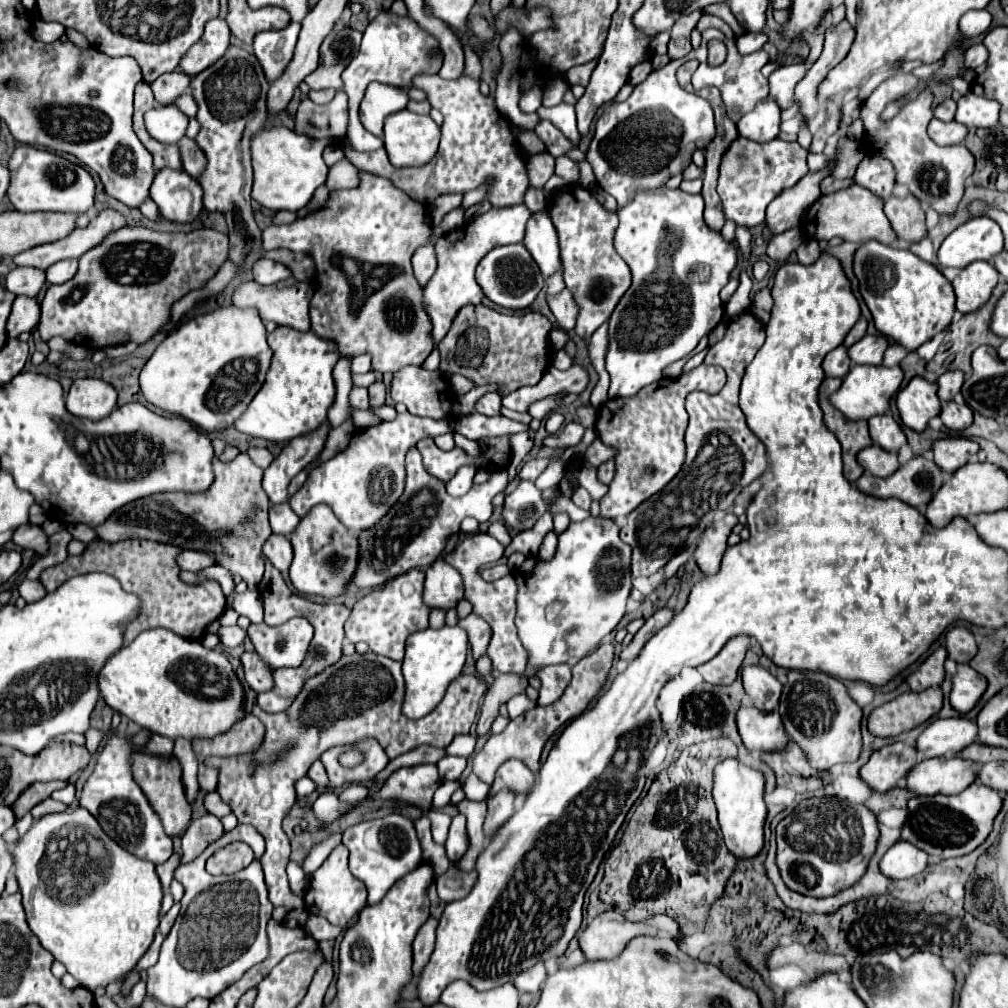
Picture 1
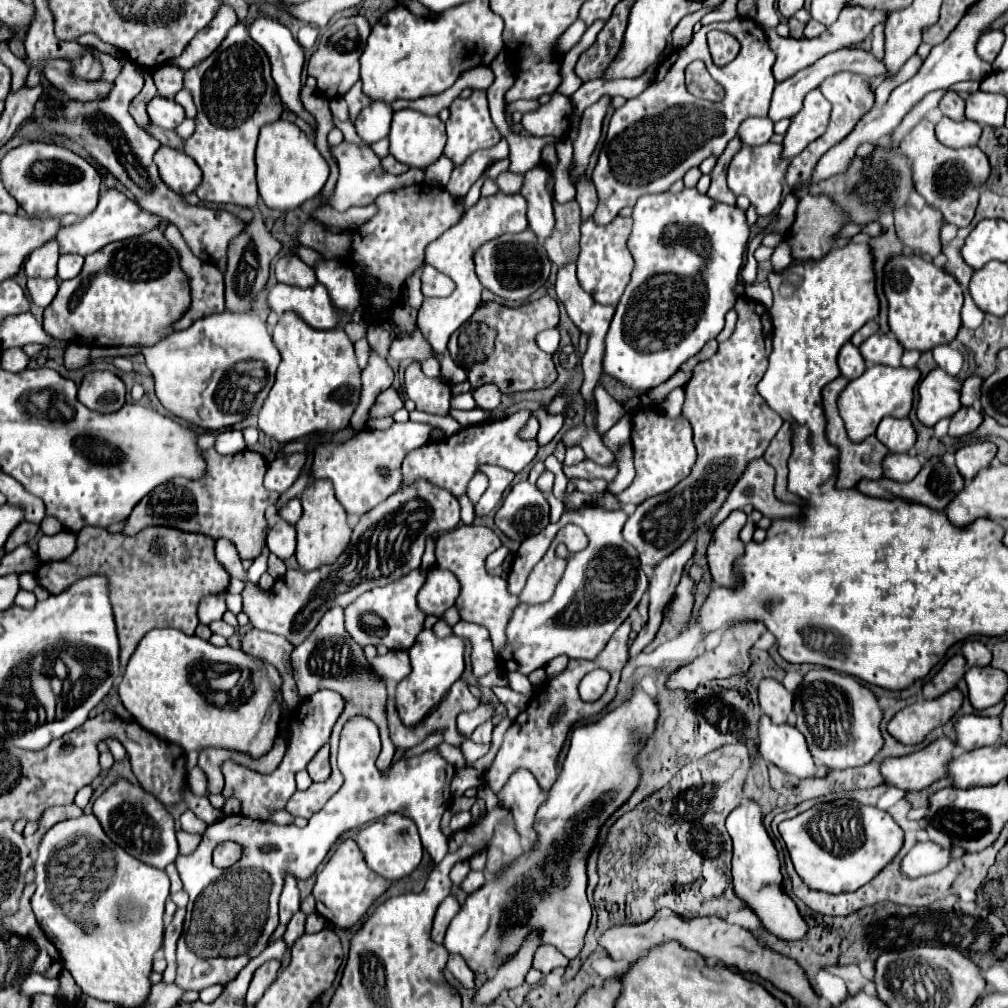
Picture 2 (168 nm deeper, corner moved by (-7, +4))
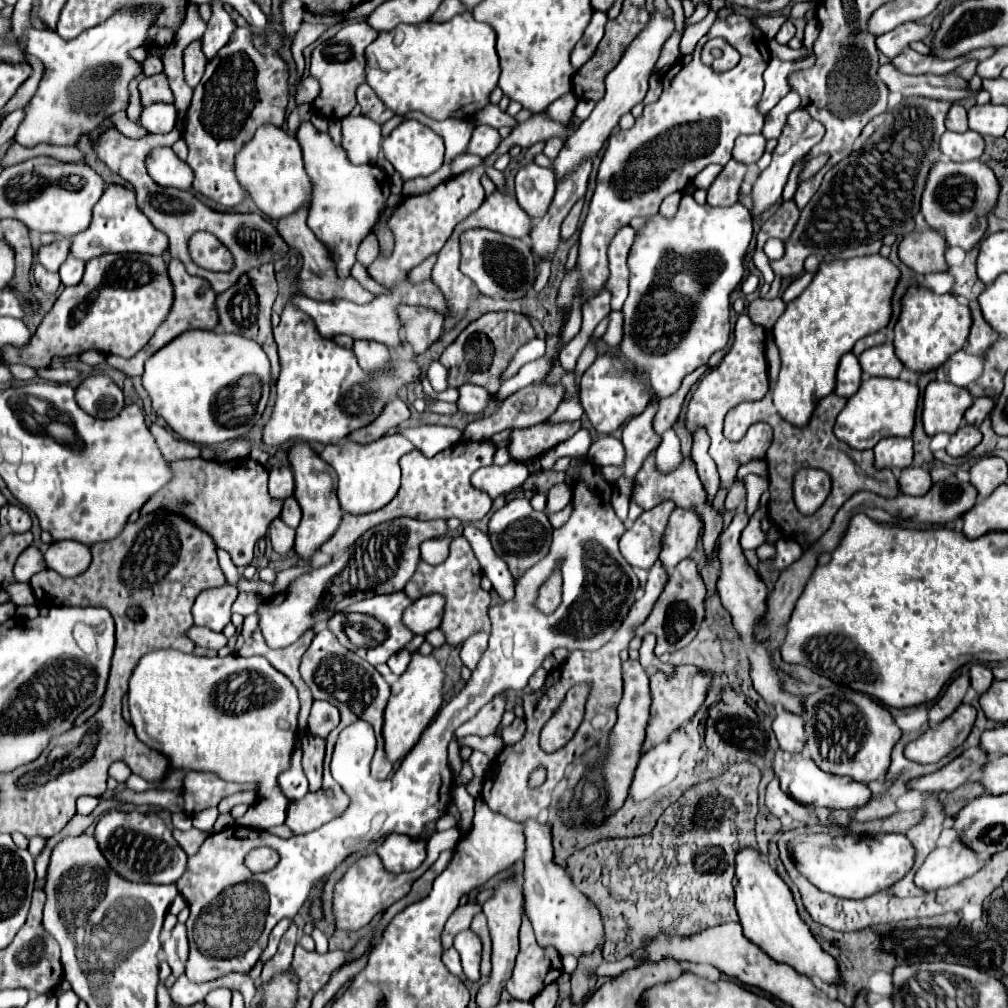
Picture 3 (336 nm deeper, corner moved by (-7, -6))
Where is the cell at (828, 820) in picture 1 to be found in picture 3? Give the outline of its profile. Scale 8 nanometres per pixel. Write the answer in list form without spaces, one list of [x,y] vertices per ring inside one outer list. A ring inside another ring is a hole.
[[[798,834],[788,842],[788,852],[806,880],[836,898],[868,898],[900,880],[914,864],[914,846],[904,834],[852,836],[852,834]]]

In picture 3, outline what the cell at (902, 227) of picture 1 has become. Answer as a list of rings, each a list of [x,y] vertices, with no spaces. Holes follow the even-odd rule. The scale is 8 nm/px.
[[[926,228],[922,232],[914,230],[906,234],[898,246],[898,256],[914,272],[930,274],[948,270],[944,250],[946,250],[944,236],[932,228]]]

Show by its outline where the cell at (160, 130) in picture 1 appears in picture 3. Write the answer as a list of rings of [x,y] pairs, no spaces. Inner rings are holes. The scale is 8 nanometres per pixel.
[[[150,104],[144,108],[140,124],[150,134],[166,134],[176,126],[178,112],[174,104]]]

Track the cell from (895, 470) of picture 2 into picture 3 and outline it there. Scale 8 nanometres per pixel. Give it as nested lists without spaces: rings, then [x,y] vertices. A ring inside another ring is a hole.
[[[910,466],[910,468],[904,468],[900,472],[898,484],[900,484],[900,492],[902,494],[920,496],[920,494],[928,492],[928,488],[932,486],[932,478],[930,478],[926,468],[914,468],[914,466]]]

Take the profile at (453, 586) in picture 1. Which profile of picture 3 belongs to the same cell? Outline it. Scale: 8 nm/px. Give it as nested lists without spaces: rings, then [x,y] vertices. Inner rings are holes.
[[[428,594],[414,600],[404,612],[404,624],[414,634],[428,634],[440,626],[444,616],[444,602],[446,598],[442,594]]]

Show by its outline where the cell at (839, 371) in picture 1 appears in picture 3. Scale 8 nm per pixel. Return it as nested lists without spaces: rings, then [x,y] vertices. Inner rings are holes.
[[[848,352],[842,360],[840,360],[840,366],[838,366],[838,376],[836,376],[836,394],[838,396],[846,396],[850,398],[858,388],[860,388],[860,382],[862,382],[862,368],[858,364],[858,358]]]

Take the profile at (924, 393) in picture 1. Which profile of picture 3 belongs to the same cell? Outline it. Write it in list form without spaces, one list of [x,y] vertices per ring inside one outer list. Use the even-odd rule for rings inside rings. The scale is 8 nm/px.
[[[934,380],[926,386],[922,422],[928,436],[938,432],[954,434],[964,418],[966,408],[972,406],[972,396],[966,388]]]

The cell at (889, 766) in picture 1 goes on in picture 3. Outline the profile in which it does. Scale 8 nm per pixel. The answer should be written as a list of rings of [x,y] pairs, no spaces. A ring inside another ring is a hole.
[[[966,748],[960,756],[956,756],[952,762],[942,766],[940,770],[914,778],[908,782],[910,790],[920,790],[920,792],[952,792],[954,788],[962,786],[968,776],[978,772],[984,766],[986,754],[980,748]]]

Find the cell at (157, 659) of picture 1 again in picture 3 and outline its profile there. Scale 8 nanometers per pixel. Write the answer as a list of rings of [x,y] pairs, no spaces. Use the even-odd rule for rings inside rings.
[[[174,648],[148,652],[140,658],[138,666],[130,676],[128,708],[136,736],[148,748],[168,756],[174,768],[198,772],[208,770],[216,772],[222,780],[260,784],[260,804],[250,806],[248,812],[240,820],[236,820],[238,824],[260,830],[284,824],[288,798],[282,794],[276,778],[290,766],[290,754],[296,742],[296,716],[300,710],[300,702],[294,684],[276,668],[272,668],[266,658],[240,658],[234,654],[226,658],[206,658],[196,654],[184,654]]]

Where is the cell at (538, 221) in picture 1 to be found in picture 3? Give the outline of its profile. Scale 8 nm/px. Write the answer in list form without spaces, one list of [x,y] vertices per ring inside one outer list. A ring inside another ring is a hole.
[[[528,164],[516,174],[516,200],[532,218],[544,218],[556,190],[556,174],[550,168]]]

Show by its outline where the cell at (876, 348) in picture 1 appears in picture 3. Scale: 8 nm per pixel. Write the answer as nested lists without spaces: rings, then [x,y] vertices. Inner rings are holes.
[[[893,335],[888,336],[884,344],[868,348],[860,358],[860,366],[870,376],[886,376],[886,378],[898,378],[900,370],[904,368],[902,362],[896,358],[894,352]]]

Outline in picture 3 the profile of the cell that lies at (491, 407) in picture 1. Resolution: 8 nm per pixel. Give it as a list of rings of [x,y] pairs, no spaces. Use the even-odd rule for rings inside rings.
[[[466,384],[464,388],[458,388],[458,390],[460,390],[460,398],[456,404],[458,404],[460,412],[466,412],[466,414],[484,412],[488,402],[492,400],[492,394],[488,394],[488,390],[474,386],[474,384]]]

